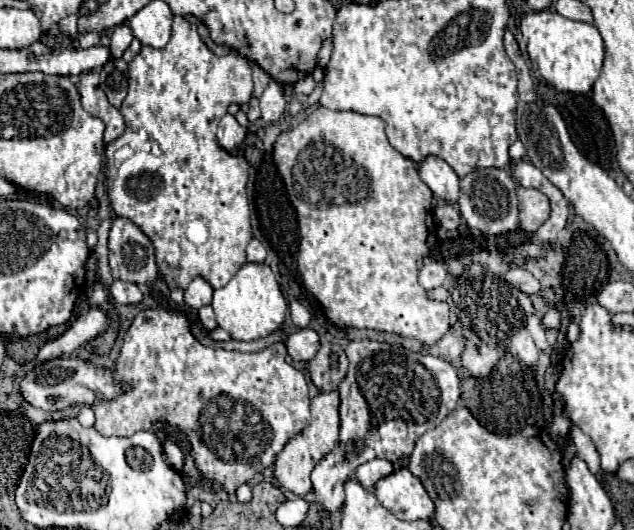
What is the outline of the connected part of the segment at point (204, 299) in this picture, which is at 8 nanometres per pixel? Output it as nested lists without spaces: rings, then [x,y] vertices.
[[[196,276],[196,278],[188,284],[188,288],[186,288],[184,302],[186,302],[188,308],[198,310],[198,308],[202,308],[202,306],[206,306],[206,304],[212,302],[212,292],[214,292],[212,286],[210,286],[202,276]]]

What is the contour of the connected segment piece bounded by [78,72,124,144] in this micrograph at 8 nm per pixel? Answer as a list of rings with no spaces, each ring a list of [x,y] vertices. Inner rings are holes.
[[[86,72],[82,74],[80,82],[78,82],[78,92],[82,98],[82,108],[100,118],[106,124],[106,132],[104,132],[104,144],[114,142],[118,136],[124,134],[124,118],[122,114],[106,100],[104,90],[98,84],[98,74],[94,72]]]

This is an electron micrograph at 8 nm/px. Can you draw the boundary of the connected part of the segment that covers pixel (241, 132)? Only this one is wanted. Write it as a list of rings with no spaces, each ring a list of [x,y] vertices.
[[[226,114],[220,120],[220,126],[218,126],[218,142],[220,142],[220,146],[224,150],[230,152],[238,144],[242,144],[244,136],[246,136],[246,128],[242,128],[232,114]]]

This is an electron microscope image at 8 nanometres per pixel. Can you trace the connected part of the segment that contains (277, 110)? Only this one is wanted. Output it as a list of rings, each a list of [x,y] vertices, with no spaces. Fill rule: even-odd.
[[[272,80],[264,94],[260,96],[260,108],[262,108],[262,120],[268,122],[276,122],[280,120],[280,116],[284,114],[286,108],[286,100],[284,100],[284,86],[276,80]]]

